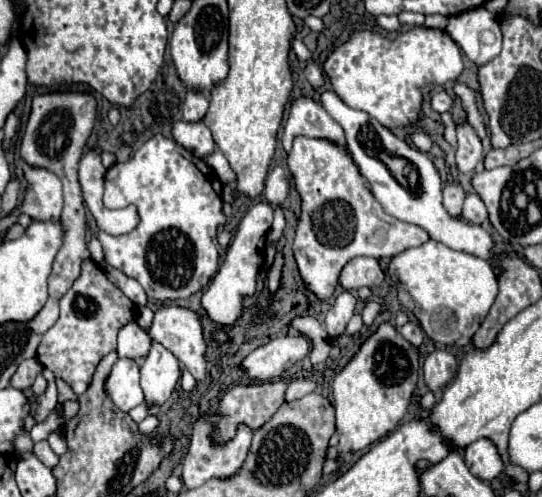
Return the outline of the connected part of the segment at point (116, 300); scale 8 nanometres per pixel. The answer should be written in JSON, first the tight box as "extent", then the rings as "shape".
{"extent":[37,264,135,394],"shape":[[[85,264],[79,280],[61,298],[61,316],[45,332],[39,348],[37,360],[49,368],[57,378],[63,378],[75,394],[83,394],[99,360],[117,348],[117,332],[135,318],[135,304],[115,288],[115,284],[105,276],[105,272],[95,264]]]}

